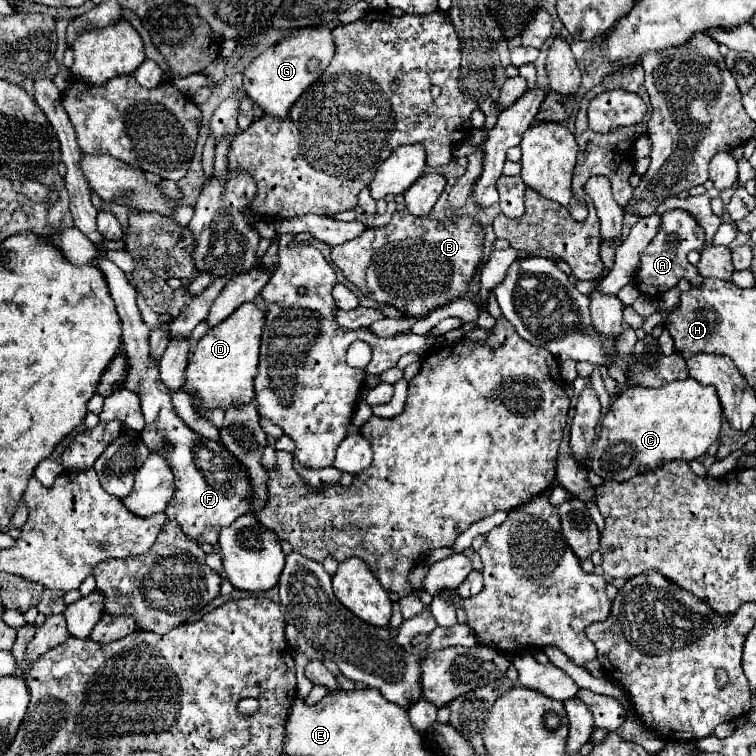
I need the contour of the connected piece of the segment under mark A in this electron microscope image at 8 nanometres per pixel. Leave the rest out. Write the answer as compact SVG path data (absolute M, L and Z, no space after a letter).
M669 209L661 215L661 227L655 235L655 239L649 243L645 253L641 255L641 265L635 277L635 285L643 295L663 295L671 287L679 283L679 279L689 279L691 285L701 283L701 275L697 273L697 267L693 267L687 261L687 253L693 249L703 249L705 243L705 231L703 227L691 217L691 213L683 209Z

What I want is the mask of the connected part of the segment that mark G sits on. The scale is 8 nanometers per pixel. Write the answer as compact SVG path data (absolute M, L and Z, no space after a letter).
M297 29L249 63L249 67L243 71L243 89L265 115L287 119L295 101L305 93L311 83L319 79L319 75L323 75L329 61L333 59L333 53L335 43L329 29Z

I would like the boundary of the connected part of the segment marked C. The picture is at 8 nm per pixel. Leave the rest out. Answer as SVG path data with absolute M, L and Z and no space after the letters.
M677 379L659 389L627 387L611 403L603 419L591 471L603 479L627 481L637 473L651 471L667 461L693 461L707 453L719 441L723 407L715 387L701 385L695 379Z

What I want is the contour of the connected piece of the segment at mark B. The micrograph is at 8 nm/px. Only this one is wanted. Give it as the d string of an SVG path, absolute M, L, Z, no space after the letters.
M403 213L403 219L397 219L385 227L365 229L359 237L343 245L335 245L331 249L331 259L343 271L343 275L353 285L357 285L365 295L373 297L375 301L395 305L405 315L421 319L433 307L463 297L463 293L469 287L471 275L479 265L481 249L483 249L483 229L471 217L453 217L437 221L431 217L413 217L411 213Z

